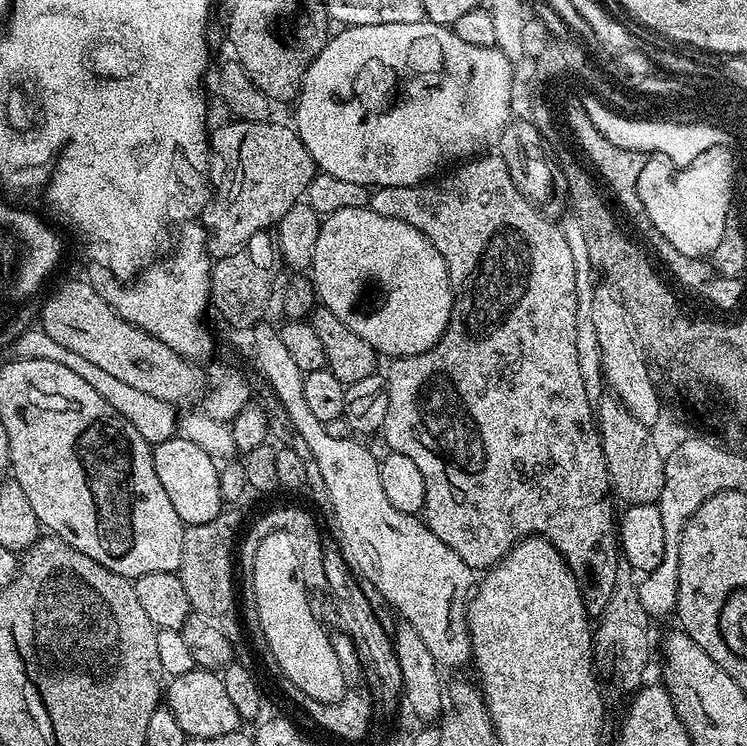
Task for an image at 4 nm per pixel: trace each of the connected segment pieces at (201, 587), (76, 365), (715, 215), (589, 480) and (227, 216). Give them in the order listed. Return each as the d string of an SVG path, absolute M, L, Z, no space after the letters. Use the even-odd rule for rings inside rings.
M231 505L223 509L210 522L189 524L185 527L182 538L182 562L179 564L177 576L185 587L187 600L192 613L213 624L233 647L240 647L244 628L238 613L238 602L234 596L234 566L232 564L232 548L236 536L236 528L244 520L242 506Z
M41 326L30 327L21 333L15 340L14 349L16 349L15 355L22 360L42 358L50 362L62 362L62 366L70 366L70 370L74 370L74 374L78 374L78 378L90 382L90 386L94 386L94 390L98 390L98 394L102 394L102 398L106 402L110 402L110 406L114 406L116 413L122 418L126 418L126 422L130 422L130 426L134 426L134 430L138 430L138 434L142 434L142 438L149 444L155 446L170 439L171 436L177 435L178 413L176 414L177 409L173 405L162 402L162 398L154 398L150 394L145 394L127 382L121 382L119 378L106 374L106 370L101 370L91 362L86 362L86 358L66 350L63 346L58 346L58 343L48 337L46 330Z
M727 148L709 151L700 156L688 172L679 174L673 174L665 160L652 160L652 164L638 174L638 198L642 198L642 206L646 206L654 230L658 230L658 234L662 234L679 253L708 258L721 242L730 207L728 158L731 153Z
M481 154L461 163L457 168L460 168L457 172L452 172L449 176L441 175L435 182L414 186L386 186L375 189L368 197L369 208L383 216L404 220L414 226L414 230L426 234L430 242L434 242L434 250L438 250L438 254L442 254L446 262L452 287L452 313L442 338L422 354L397 356L389 363L392 365L386 371L388 409L382 433L394 452L406 454L406 458L414 458L418 470L422 470L422 478L426 478L426 502L422 509L422 519L431 532L438 534L438 538L442 538L442 542L446 542L446 546L454 550L454 554L458 554L462 562L466 562L466 566L474 570L487 570L524 537L543 536L562 554L566 566L578 582L589 617L596 618L606 610L606 602L610 602L622 553L618 543L618 512L612 509L614 493L608 477L608 463L602 450L600 429L596 427L594 407L587 401L586 387L578 368L573 255L570 254L559 223L555 219L547 220L536 209L539 207L516 189L514 178L510 178L510 170L506 170L506 162L500 155Z
M248 121L250 132L250 190L238 196L211 190L208 207L203 210L202 223L208 232L208 255L213 261L249 247L248 243L259 232L279 224L290 206L301 203L310 182L317 174L316 164L310 158L300 133L295 127L270 124L265 121Z

